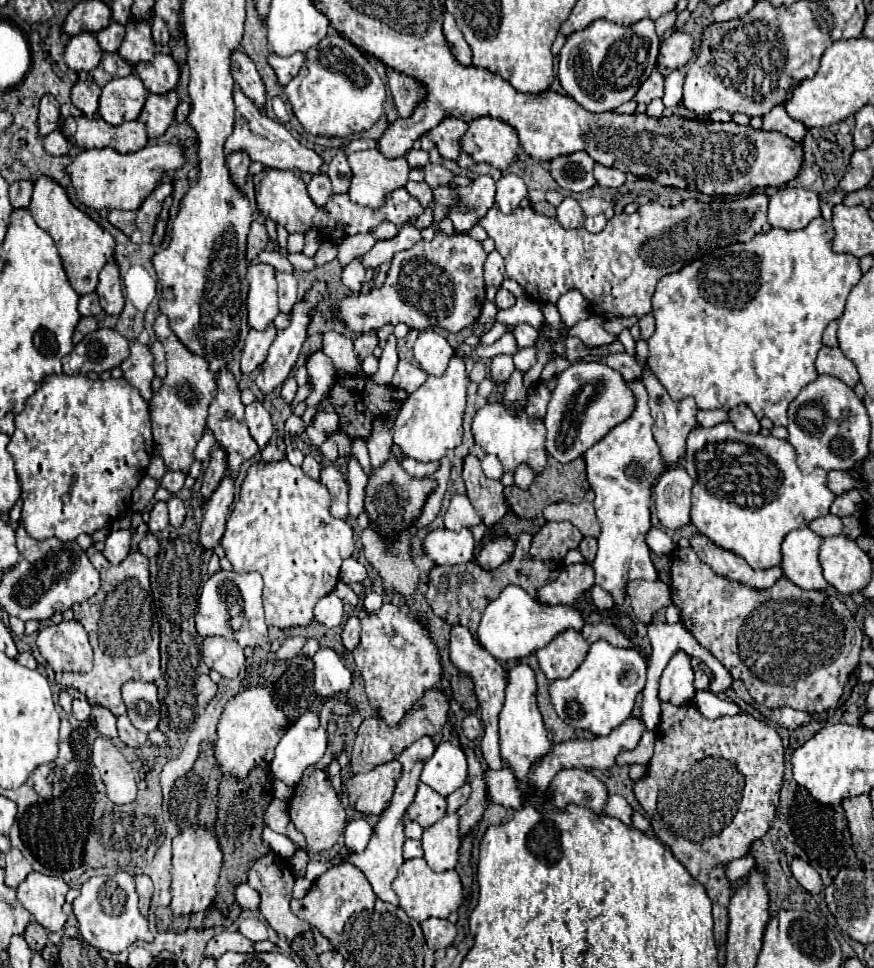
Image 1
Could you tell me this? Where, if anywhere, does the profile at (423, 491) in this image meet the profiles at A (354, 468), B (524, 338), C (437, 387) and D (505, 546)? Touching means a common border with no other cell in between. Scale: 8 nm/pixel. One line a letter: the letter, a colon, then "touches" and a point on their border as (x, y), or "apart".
A: touches (363, 492)
B: apart
C: touches (400, 449)
D: apart

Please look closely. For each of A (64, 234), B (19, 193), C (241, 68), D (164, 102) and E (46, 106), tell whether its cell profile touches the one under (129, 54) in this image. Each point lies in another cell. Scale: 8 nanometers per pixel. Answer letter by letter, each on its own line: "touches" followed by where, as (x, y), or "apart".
A: apart
B: apart
C: apart
D: apart
E: apart

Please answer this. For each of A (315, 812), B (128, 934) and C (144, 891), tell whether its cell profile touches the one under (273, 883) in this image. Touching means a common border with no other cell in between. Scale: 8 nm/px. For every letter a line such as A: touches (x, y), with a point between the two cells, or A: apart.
A: apart
B: apart
C: apart

